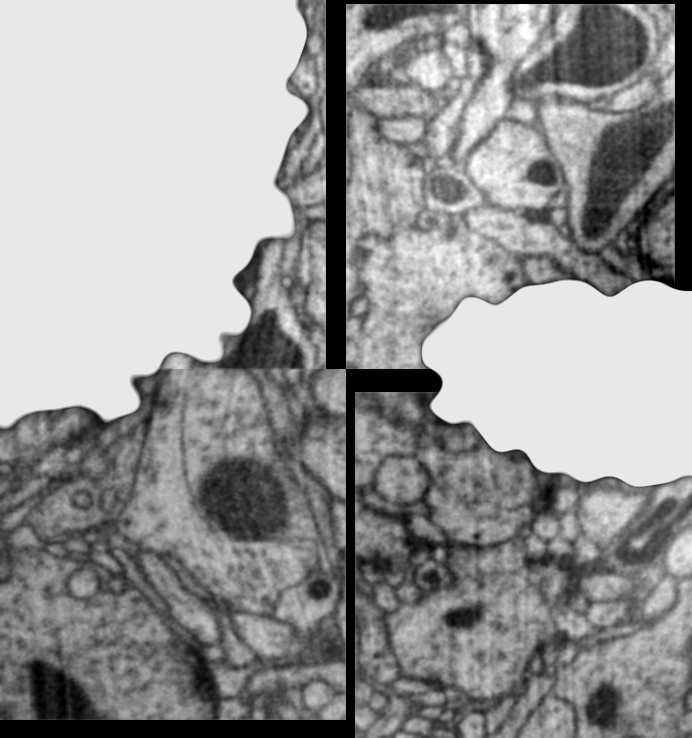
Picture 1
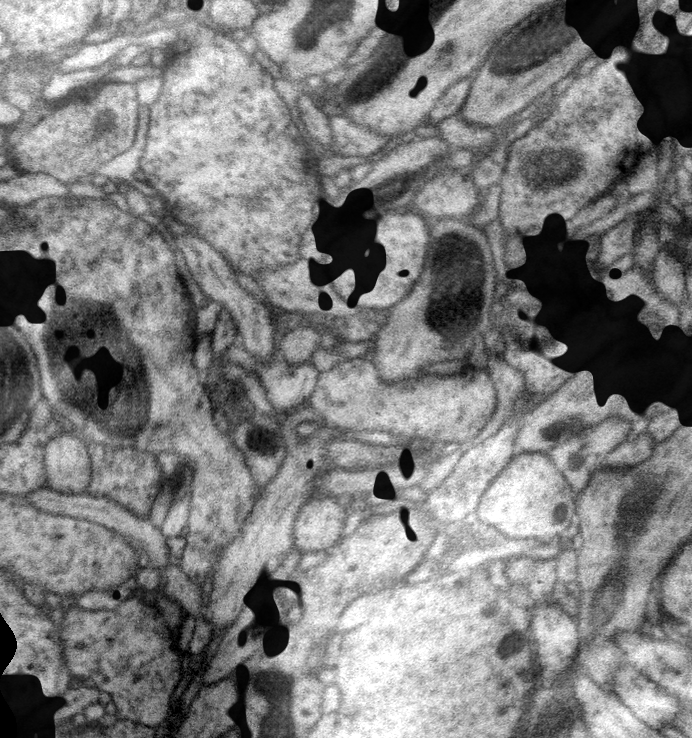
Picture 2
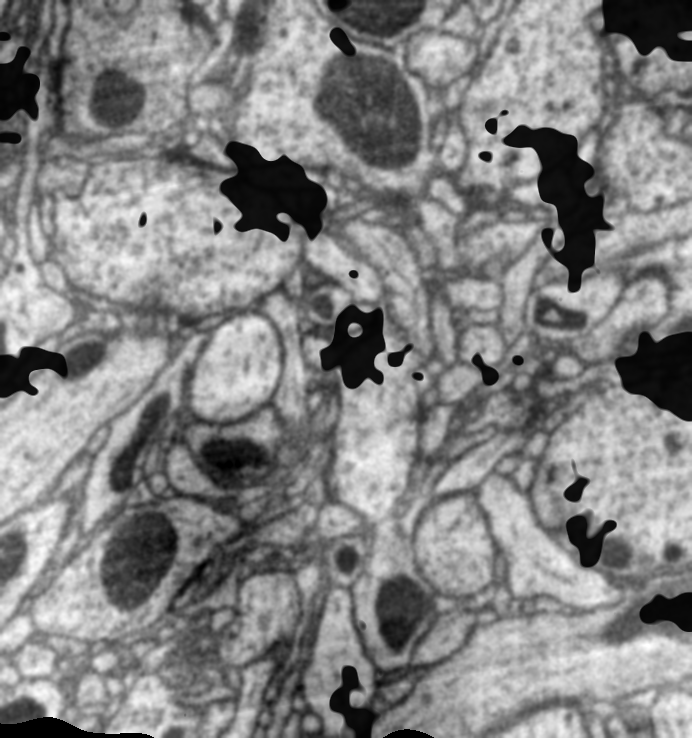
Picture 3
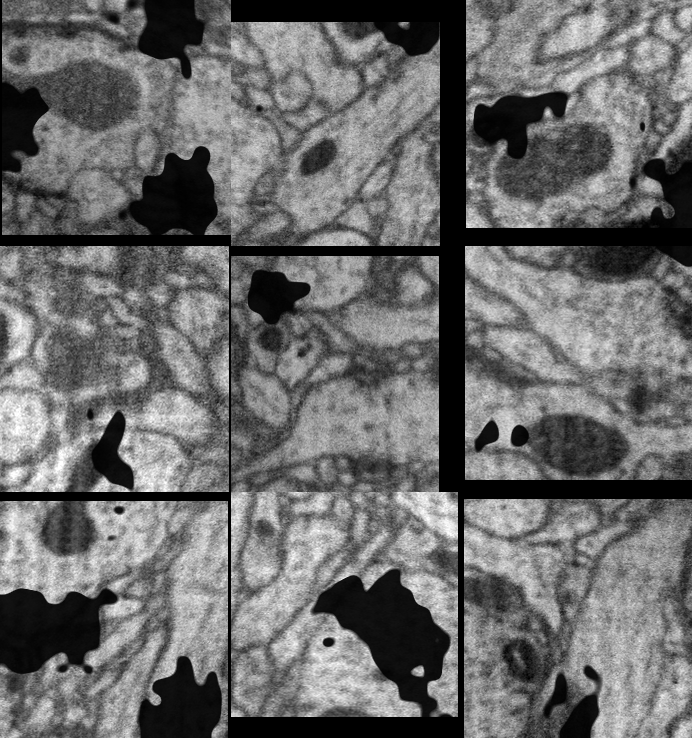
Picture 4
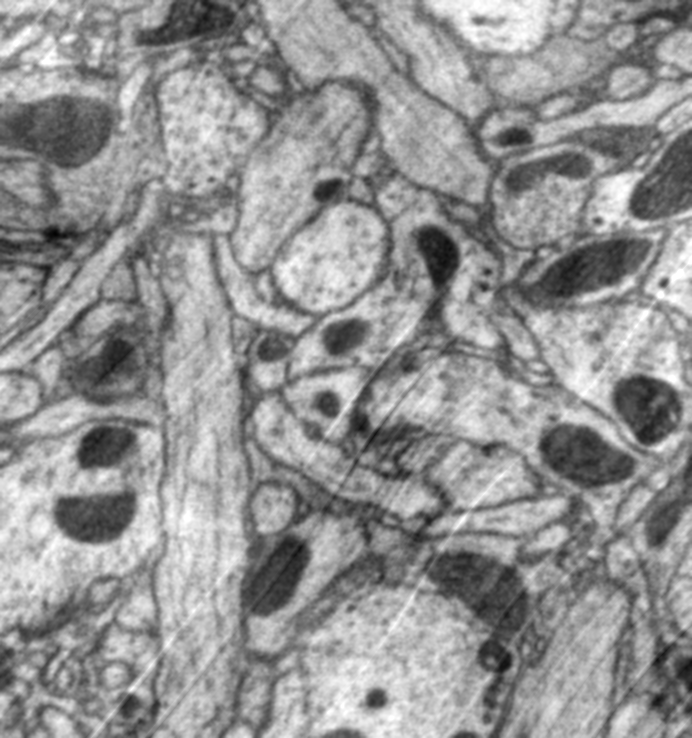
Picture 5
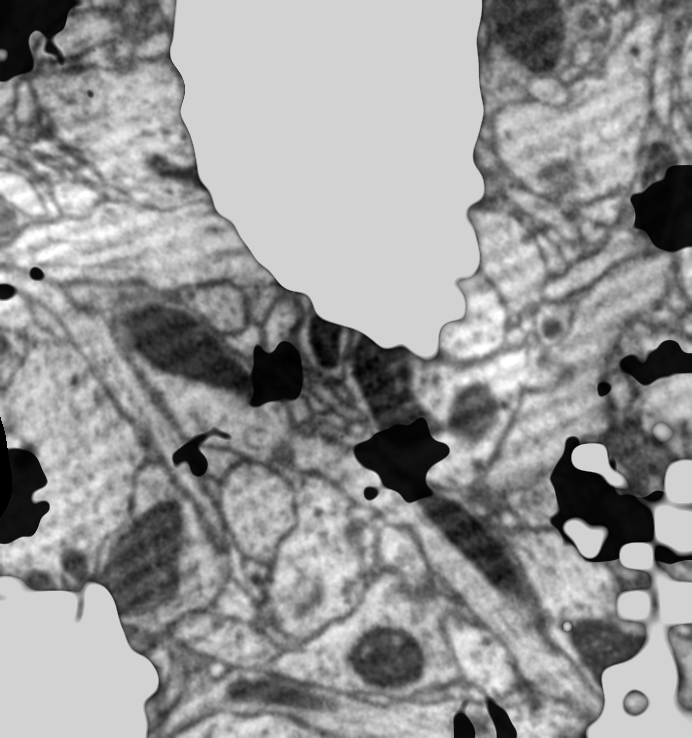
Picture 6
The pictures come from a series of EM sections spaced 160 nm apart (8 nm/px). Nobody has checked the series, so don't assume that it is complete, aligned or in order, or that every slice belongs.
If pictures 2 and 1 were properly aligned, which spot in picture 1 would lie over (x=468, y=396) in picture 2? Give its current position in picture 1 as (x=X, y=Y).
(x=426, y=54)

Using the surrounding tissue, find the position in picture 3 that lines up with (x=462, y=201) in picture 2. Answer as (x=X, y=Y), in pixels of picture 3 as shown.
(x=170, y=469)

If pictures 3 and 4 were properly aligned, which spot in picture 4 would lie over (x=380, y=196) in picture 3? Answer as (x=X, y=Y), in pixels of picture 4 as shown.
(x=183, y=380)

